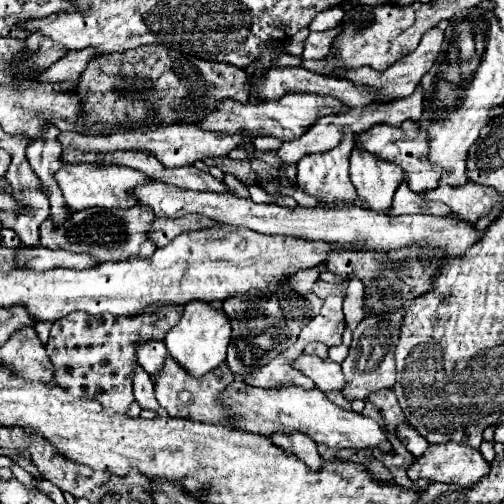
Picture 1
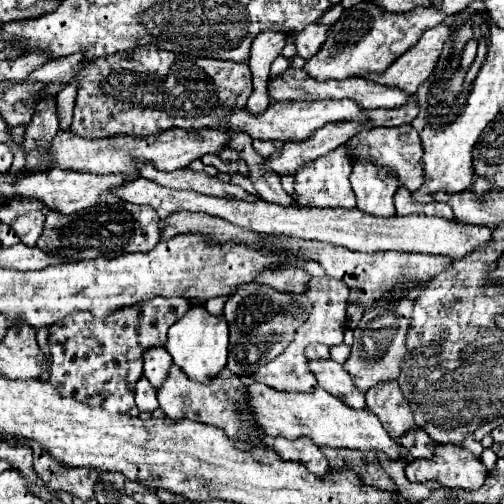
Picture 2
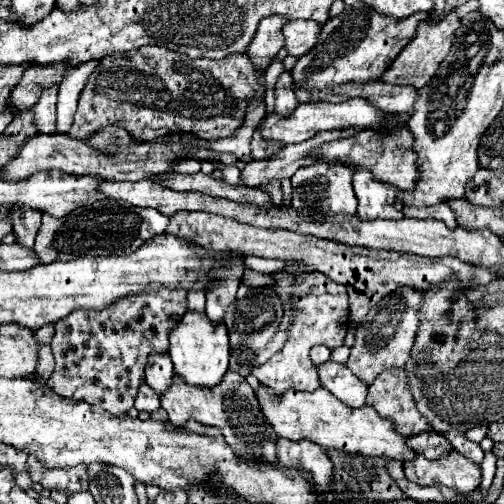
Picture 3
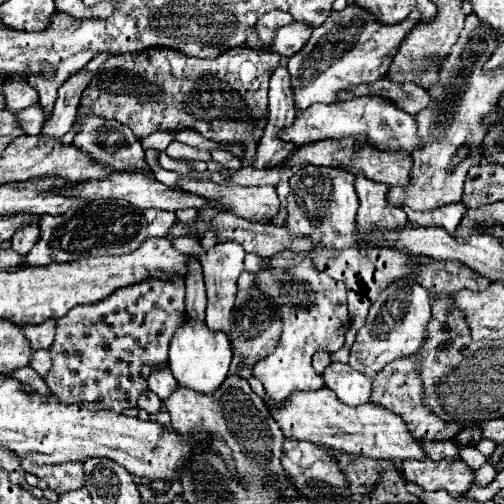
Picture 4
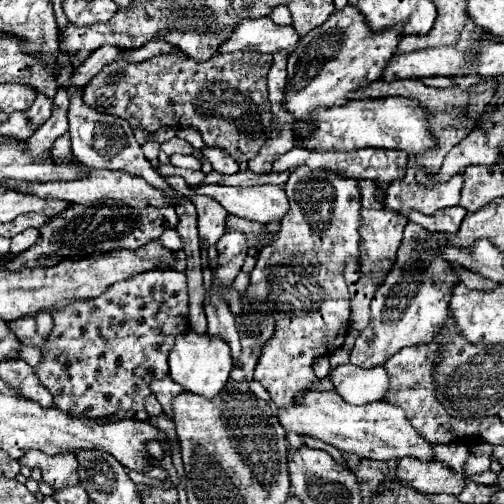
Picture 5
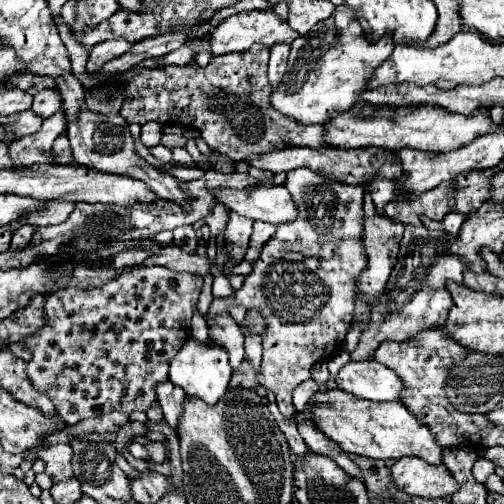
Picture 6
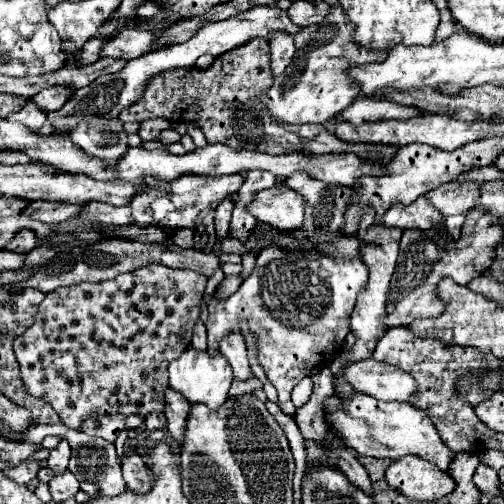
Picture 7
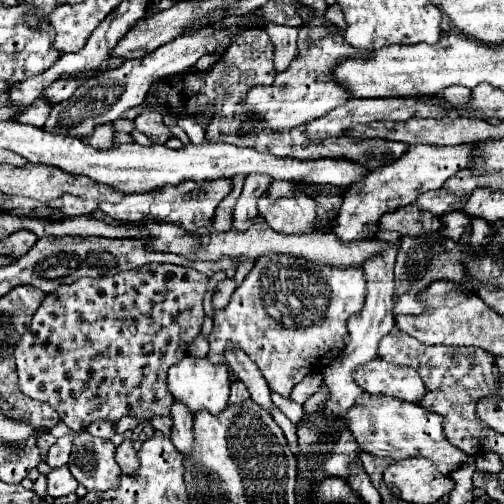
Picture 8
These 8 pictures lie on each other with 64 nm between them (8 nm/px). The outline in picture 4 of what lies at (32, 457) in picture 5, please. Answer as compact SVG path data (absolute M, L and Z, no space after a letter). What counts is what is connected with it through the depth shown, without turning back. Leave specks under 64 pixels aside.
M64 462L64 464L48 464L48 466L32 464L32 472L38 478L42 478L50 490L58 494L84 486L82 462Z

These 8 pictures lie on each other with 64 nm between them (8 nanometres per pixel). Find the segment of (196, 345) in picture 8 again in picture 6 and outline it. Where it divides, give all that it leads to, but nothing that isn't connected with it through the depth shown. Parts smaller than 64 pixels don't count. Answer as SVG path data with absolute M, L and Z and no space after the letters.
M196 312L196 316L192 318L192 338L194 338L196 342L200 342L200 344L206 344L206 340L208 340L206 320L204 320L204 316L200 316L198 312Z

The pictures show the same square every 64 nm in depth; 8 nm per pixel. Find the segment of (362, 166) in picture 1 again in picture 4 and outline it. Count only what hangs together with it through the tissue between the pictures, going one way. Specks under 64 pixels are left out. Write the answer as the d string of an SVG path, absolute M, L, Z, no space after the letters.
M356 176L356 192L360 198L360 208L356 216L360 234L372 234L374 230L400 230L408 224L404 210L392 208L388 204L386 184Z

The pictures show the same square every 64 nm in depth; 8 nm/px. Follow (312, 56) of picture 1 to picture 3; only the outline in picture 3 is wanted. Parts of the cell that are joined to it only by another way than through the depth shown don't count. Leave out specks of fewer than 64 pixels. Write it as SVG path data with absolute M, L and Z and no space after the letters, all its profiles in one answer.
M292 20L282 28L284 48L290 56L302 56L316 42L316 32L320 32L320 24L312 20Z

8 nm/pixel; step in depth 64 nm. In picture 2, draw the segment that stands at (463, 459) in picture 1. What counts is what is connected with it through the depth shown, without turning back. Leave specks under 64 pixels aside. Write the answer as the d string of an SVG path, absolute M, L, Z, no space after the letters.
M442 444L430 460L408 462L406 476L410 482L440 482L446 488L478 490L486 480L486 468L468 450Z

